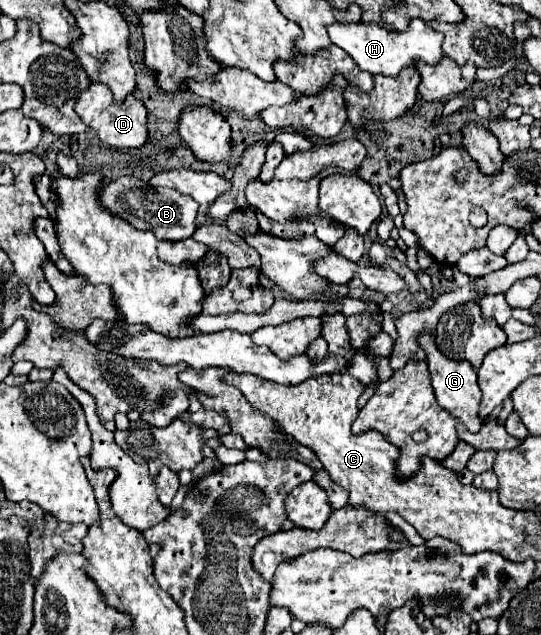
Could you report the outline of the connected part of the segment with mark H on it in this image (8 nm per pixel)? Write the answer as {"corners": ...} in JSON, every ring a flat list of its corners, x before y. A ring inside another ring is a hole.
{"corners":[[412,19,412,25,406,31,388,31,376,23,352,23,342,25,334,23,328,27,328,35,334,45,344,49,362,71,368,71,372,75,386,75,386,77,398,77,402,69,414,67,418,61,426,61,430,65,440,63,444,57,442,41,444,35,434,31,426,21]]}

